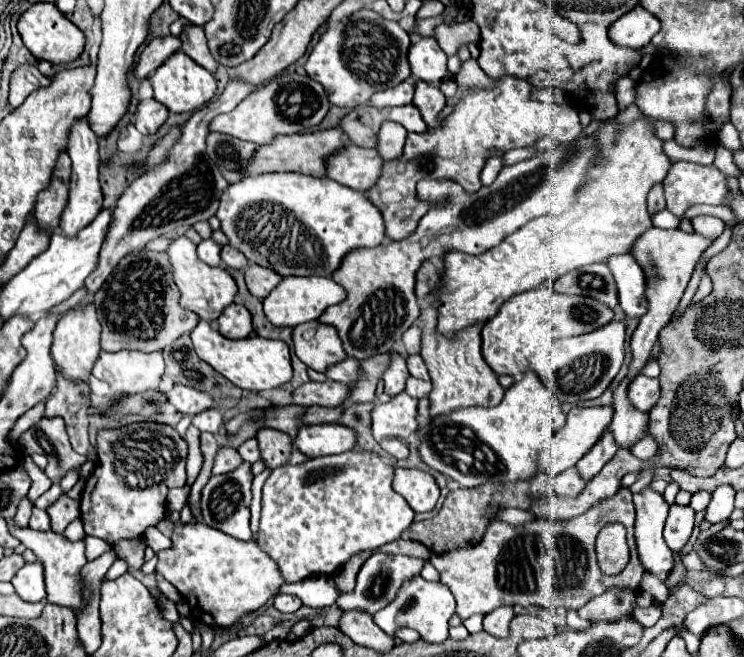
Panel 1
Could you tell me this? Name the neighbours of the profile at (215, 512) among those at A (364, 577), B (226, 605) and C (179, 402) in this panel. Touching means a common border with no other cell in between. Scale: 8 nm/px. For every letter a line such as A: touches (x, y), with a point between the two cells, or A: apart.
A: apart
B: touches (224, 532)
C: apart

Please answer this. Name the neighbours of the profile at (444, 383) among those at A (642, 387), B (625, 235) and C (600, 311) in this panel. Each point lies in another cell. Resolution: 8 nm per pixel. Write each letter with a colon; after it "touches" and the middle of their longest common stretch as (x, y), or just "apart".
A: apart
B: touches (438, 316)
C: touches (482, 353)

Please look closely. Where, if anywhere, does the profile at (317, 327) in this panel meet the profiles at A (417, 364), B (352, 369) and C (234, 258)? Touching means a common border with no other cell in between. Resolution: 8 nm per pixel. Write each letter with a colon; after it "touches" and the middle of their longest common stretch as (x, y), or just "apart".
A: apart
B: touches (334, 363)
C: apart

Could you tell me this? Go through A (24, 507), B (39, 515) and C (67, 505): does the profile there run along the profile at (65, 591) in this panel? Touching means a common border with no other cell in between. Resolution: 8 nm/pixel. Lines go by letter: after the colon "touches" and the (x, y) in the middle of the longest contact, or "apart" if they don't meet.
A: touches (18, 524)
B: touches (38, 530)
C: touches (56, 531)

